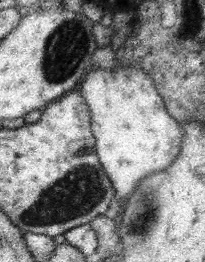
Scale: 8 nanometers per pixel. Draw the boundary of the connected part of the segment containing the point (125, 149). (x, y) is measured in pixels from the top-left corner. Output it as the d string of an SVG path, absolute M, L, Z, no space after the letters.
M117 64L113 69L93 67L78 90L91 115L97 159L119 201L124 201L143 177L167 169L181 152L182 124L169 116L155 85L145 70Z

